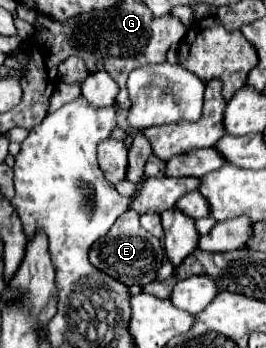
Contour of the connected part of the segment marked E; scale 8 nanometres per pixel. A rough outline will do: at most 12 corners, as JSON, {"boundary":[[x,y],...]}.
{"boundary":[[127,210],[89,258],[127,286],[157,278],[159,238]]}

